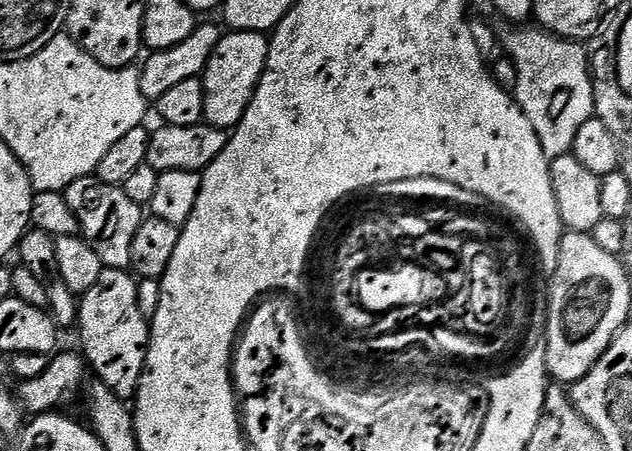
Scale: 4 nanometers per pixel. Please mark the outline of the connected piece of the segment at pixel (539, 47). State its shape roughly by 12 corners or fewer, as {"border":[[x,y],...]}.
{"border":[[542,28],[502,34],[513,96],[549,159],[596,116],[588,50]]}

